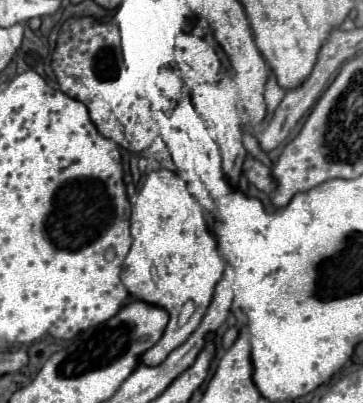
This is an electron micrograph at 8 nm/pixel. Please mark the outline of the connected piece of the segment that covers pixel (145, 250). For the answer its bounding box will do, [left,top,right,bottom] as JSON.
[122,170,224,366]

